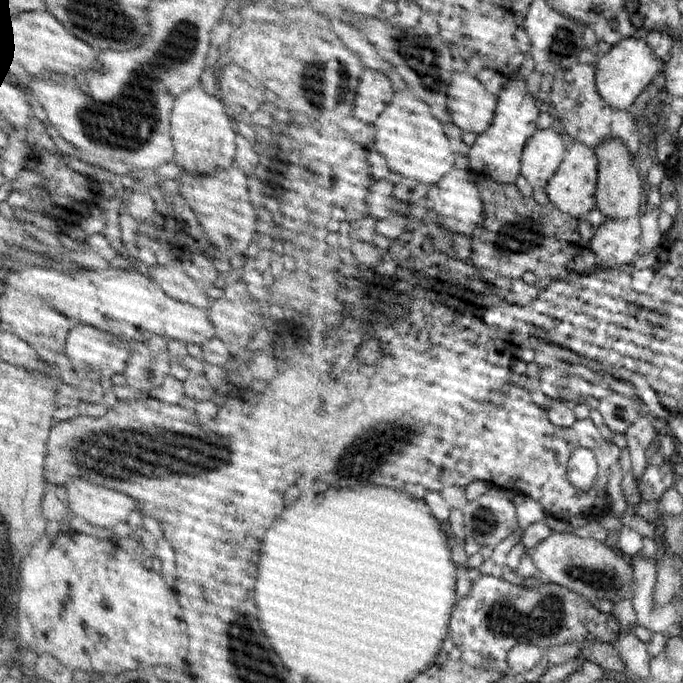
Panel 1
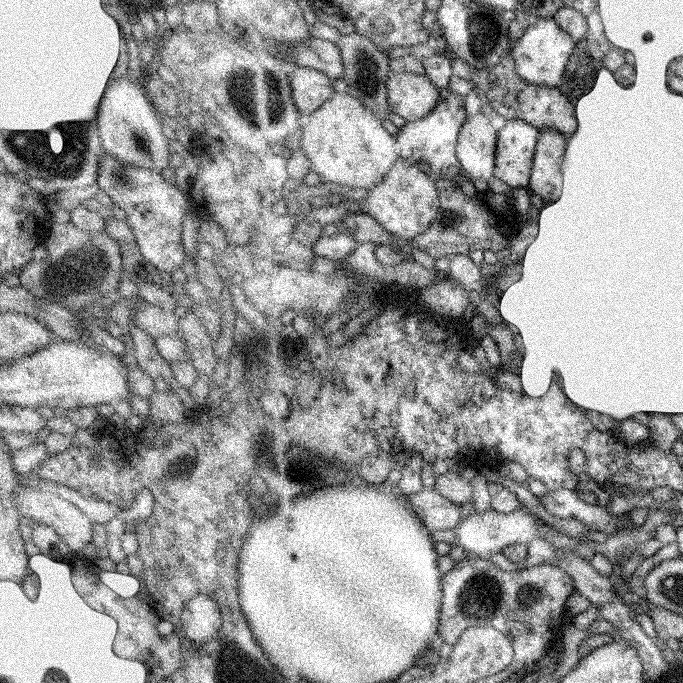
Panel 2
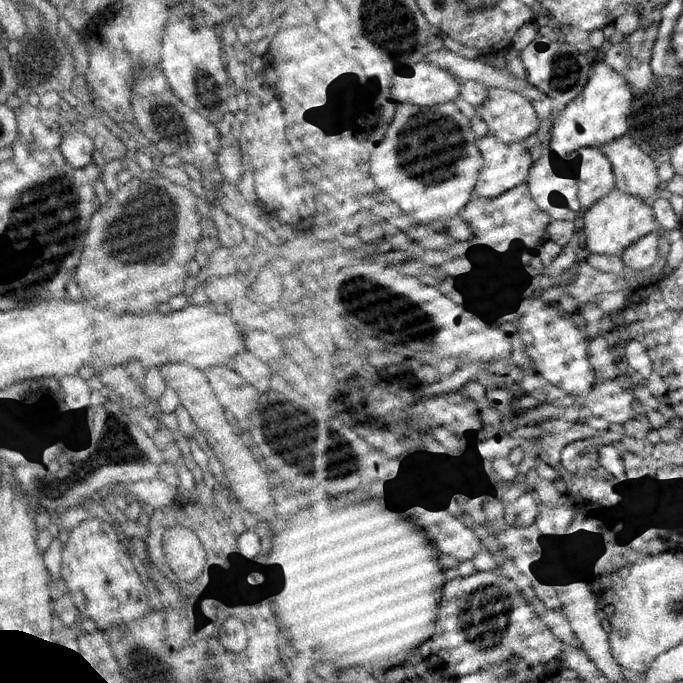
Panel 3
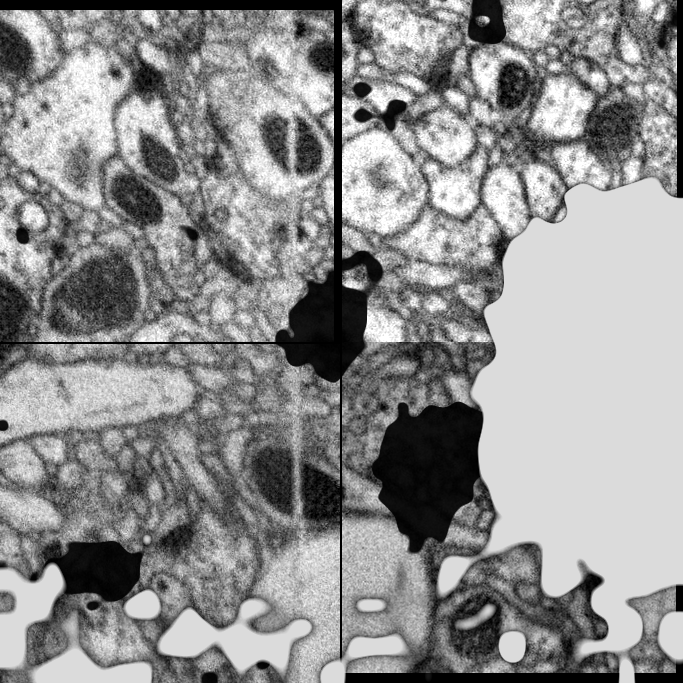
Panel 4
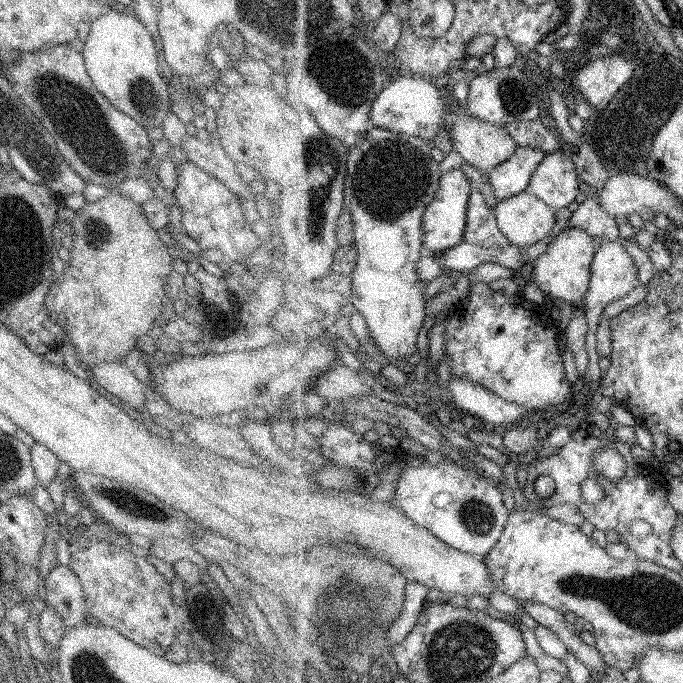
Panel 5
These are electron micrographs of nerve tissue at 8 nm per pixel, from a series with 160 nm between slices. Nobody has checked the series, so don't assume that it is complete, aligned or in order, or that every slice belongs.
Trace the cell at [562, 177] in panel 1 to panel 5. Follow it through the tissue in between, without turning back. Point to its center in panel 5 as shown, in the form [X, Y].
[556, 182]

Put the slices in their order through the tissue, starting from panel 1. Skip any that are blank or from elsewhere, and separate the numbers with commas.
1, 2, 4, 3, 5

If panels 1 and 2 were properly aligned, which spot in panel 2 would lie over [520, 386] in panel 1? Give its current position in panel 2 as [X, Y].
[483, 368]

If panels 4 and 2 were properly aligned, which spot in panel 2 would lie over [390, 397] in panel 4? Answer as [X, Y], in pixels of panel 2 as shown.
[374, 374]

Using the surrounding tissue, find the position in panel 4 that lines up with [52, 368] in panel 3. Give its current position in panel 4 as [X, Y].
[24, 428]

